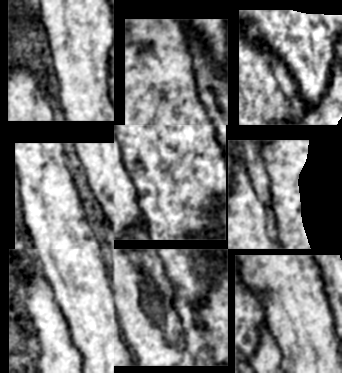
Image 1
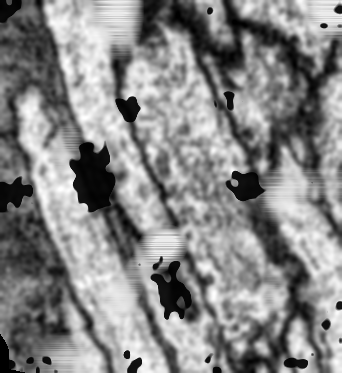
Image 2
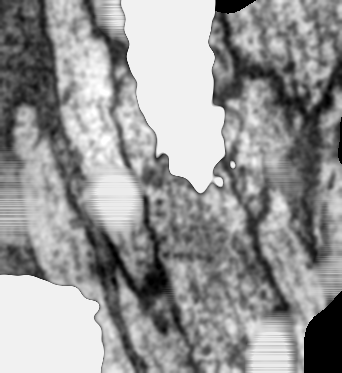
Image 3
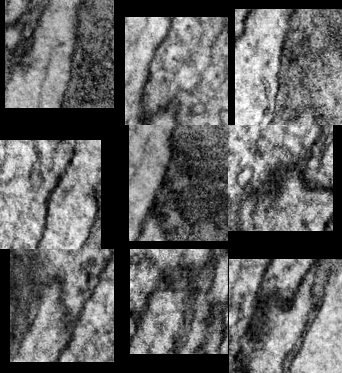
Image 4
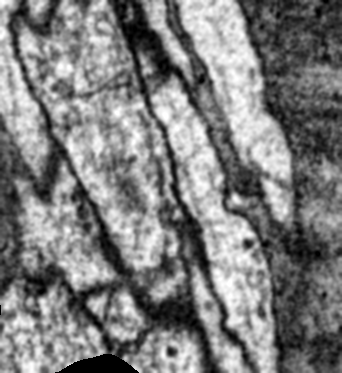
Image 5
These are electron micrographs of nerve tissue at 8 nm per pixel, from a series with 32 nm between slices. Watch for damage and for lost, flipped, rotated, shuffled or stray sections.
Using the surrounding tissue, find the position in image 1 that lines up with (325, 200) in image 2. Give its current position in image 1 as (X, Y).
(283, 238)

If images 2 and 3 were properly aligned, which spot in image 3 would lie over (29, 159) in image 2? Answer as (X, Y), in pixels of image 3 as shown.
(15, 164)

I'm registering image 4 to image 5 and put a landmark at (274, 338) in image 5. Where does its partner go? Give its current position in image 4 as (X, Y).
(276, 44)

